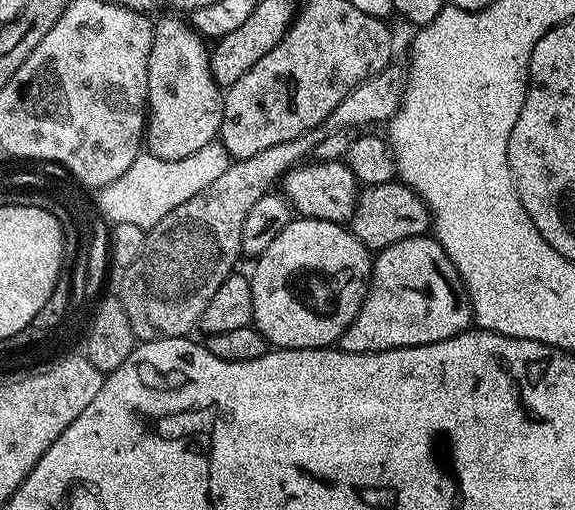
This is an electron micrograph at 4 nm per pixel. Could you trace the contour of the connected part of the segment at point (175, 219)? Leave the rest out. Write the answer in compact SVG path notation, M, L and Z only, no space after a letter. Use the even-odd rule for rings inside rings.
M395 65L386 66L376 75L369 77L362 84L357 85L341 100L339 107L323 119L319 127L291 139L287 143L279 143L275 147L267 147L267 151L259 151L251 159L242 161L234 160L211 183L208 187L203 187L199 195L191 195L187 203L179 203L171 215L167 215L160 223L154 225L145 235L145 246L143 251L131 263L131 267L123 270L125 277L121 281L121 292L119 298L129 308L127 317L130 319L133 328L134 338L141 341L156 341L159 337L183 337L192 334L192 329L196 330L201 323L203 311L207 311L207 303L211 303L215 291L223 287L223 283L234 272L237 257L242 256L241 252L241 232L243 223L247 220L247 211L255 207L257 200L264 193L270 192L273 185L278 184L279 178L287 170L308 158L314 152L317 144L327 136L332 135L340 129L355 129L357 125L369 125L371 123L387 123L392 120L401 105L401 99L404 92L404 76L401 70L395 68Z

